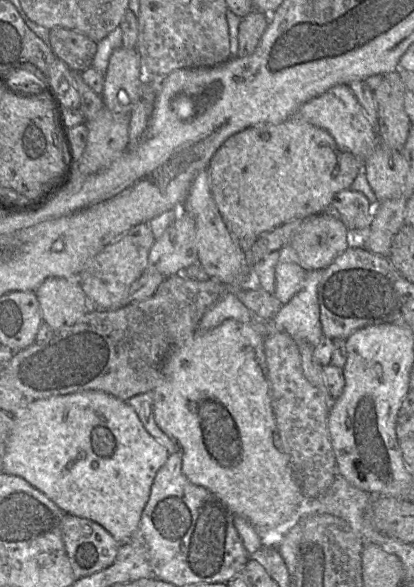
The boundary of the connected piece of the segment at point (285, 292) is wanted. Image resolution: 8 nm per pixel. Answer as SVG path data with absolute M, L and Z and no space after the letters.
M289 246L280 249L279 252L280 257L275 268L274 296L285 305L301 290L307 271L297 262Z

